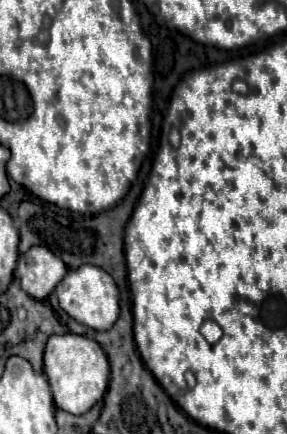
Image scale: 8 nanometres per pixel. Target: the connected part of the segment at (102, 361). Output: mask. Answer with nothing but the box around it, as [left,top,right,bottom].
[44,333,108,415]

